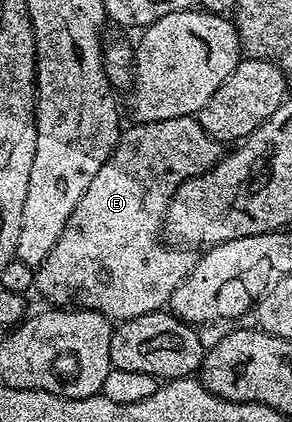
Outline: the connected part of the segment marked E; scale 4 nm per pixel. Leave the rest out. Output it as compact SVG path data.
M191 115L175 117L167 121L155 121L154 123L134 122L132 126L129 128L126 126L122 130L121 138L117 140L115 149L107 157L99 169L99 173L95 173L95 178L92 179L91 185L87 185L87 193L83 193L83 197L79 197L79 205L75 205L71 217L67 217L67 225L63 225L63 233L59 233L59 241L55 241L55 249L51 249L51 253L47 253L45 260L35 269L35 291L38 291L49 302L46 304L52 305L54 308L94 311L100 315L107 316L111 321L124 321L135 317L143 317L152 311L168 308L169 299L175 293L175 289L179 289L179 285L183 285L183 281L191 273L191 269L195 269L199 258L198 252L193 252L196 250L190 249L185 245L170 245L163 238L165 214L173 195L179 189L179 185L183 185L185 179L213 170L218 159L222 158L222 144L211 138L203 127L199 125L196 117Z

